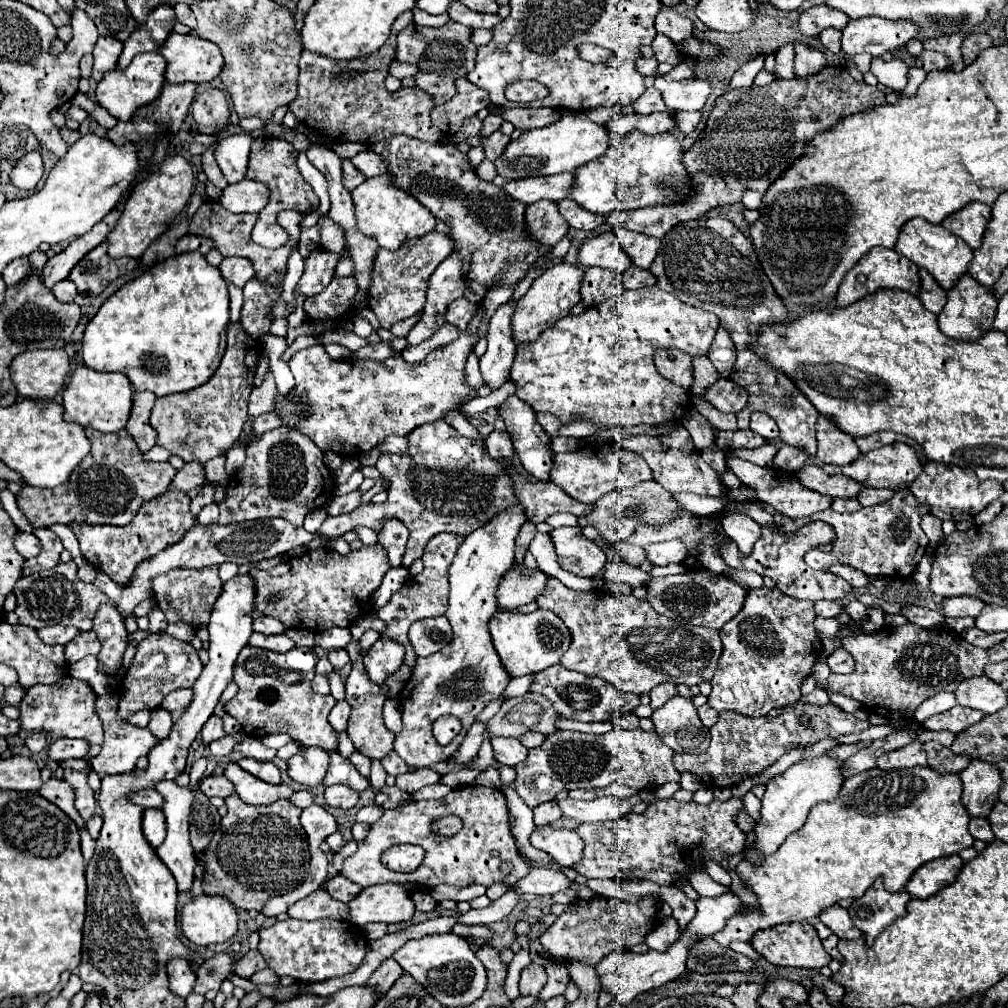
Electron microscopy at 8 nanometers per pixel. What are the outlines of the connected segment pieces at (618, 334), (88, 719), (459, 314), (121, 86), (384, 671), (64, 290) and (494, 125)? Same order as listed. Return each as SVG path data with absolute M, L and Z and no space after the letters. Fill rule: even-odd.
M657 286L625 290L621 296L587 308L577 316L559 320L533 344L519 346L511 368L511 380L517 384L517 398L527 402L535 412L549 412L557 416L563 424L577 418L595 422L599 426L651 426L671 422L673 418L681 420L691 408L691 394L657 372L653 354L659 348L677 348L691 356L707 354L717 328L719 318L713 312L687 306Z
M65 676L57 684L35 684L27 688L19 710L21 730L25 732L45 732L51 738L83 738L93 744L103 742L101 720L95 712L95 692L87 682L75 684L75 678Z
M461 298L461 300L455 300L449 304L447 322L453 324L455 328L459 328L459 332L467 332L473 316L475 316L475 304L471 304L467 298Z
M147 52L147 54L137 54L133 62L125 70L113 70L105 74L105 78L97 84L95 98L97 102L117 120L131 120L133 114L151 102L157 100L161 94L161 88L165 84L165 58L161 52Z
M377 640L371 650L363 656L363 664L369 680L383 686L403 664L403 646L393 640Z
M65 278L65 280L61 280L61 282L57 282L55 286L53 286L53 294L55 294L55 298L57 300L61 300L61 302L71 302L73 300L73 296L75 296L75 284L69 280L69 278Z
M489 114L485 120L483 120L483 128L481 128L481 132L479 132L479 138L481 136L489 136L493 130L499 130L499 126L501 126L501 116L497 118L497 114Z

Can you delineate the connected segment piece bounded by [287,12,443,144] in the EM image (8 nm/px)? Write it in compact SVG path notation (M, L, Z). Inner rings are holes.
M405 12L401 14L391 30L389 40L379 48L379 52L373 52L363 58L353 58L347 62L329 62L323 56L303 52L299 60L299 78L297 78L297 98L289 102L289 112L297 116L301 124L305 124L311 132L329 136L337 142L363 142L363 144L375 144L381 140L387 140L389 136L411 136L423 142L441 142L443 132L431 124L431 110L433 110L433 100L431 97L423 97L423 93L410 92L410 89L400 89L394 93L387 92L385 87L385 76L389 74L389 64L395 58L395 48L397 48L397 32L401 32L407 24L411 24L413 14Z

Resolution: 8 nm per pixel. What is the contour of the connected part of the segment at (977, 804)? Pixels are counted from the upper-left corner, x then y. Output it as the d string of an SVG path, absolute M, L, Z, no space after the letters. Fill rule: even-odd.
M973 760L959 774L959 778L963 782L961 804L965 804L969 816L987 816L991 812L991 806L997 802L997 792L1001 784L997 768L991 768L991 764L985 764L981 760Z

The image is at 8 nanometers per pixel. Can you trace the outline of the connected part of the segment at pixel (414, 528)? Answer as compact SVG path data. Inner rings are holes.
M437 420L437 424L423 424L409 434L409 448L405 456L381 454L377 460L379 474L389 480L387 500L383 504L359 506L351 514L327 518L315 532L317 540L311 540L307 548L319 548L325 540L337 538L355 526L367 526L379 532L383 518L397 518L409 530L407 550L401 562L401 566L409 568L413 560L423 556L423 548L433 536L441 532L469 536L481 524L487 524L511 506L519 506L523 510L513 492L513 478L507 472L511 466L511 460L493 460L489 452L485 452L483 440L469 440L461 436L445 420Z

